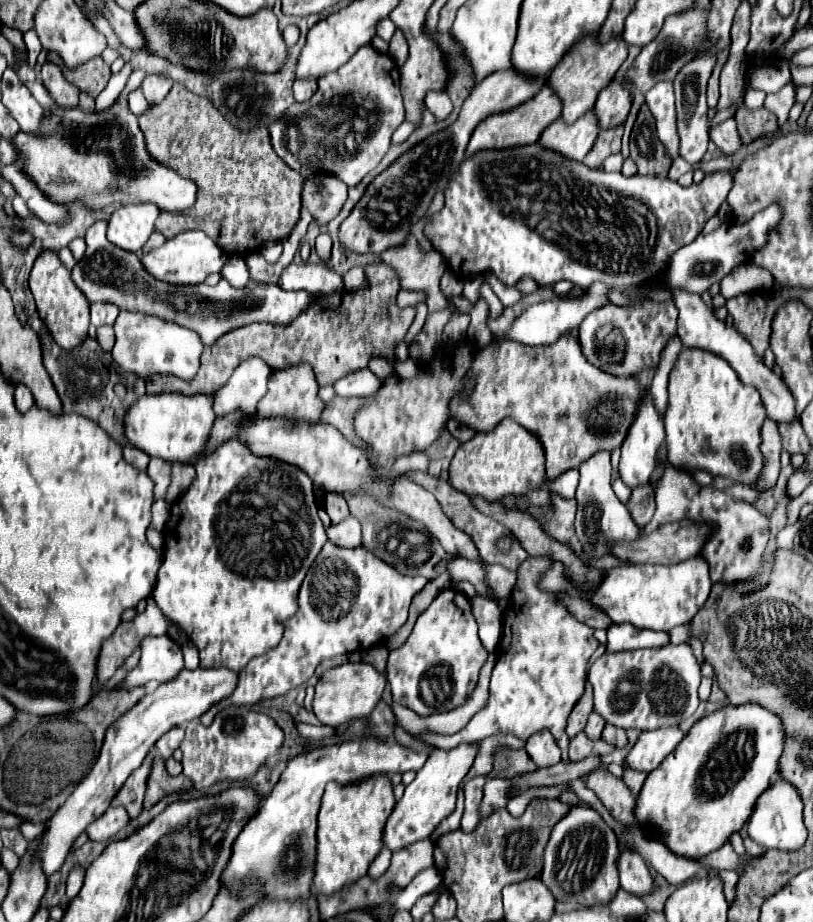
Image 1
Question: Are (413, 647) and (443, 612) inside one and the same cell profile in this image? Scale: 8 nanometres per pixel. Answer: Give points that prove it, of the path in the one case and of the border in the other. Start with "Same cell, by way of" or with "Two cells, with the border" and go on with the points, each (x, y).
Same cell, by way of (428, 637)

